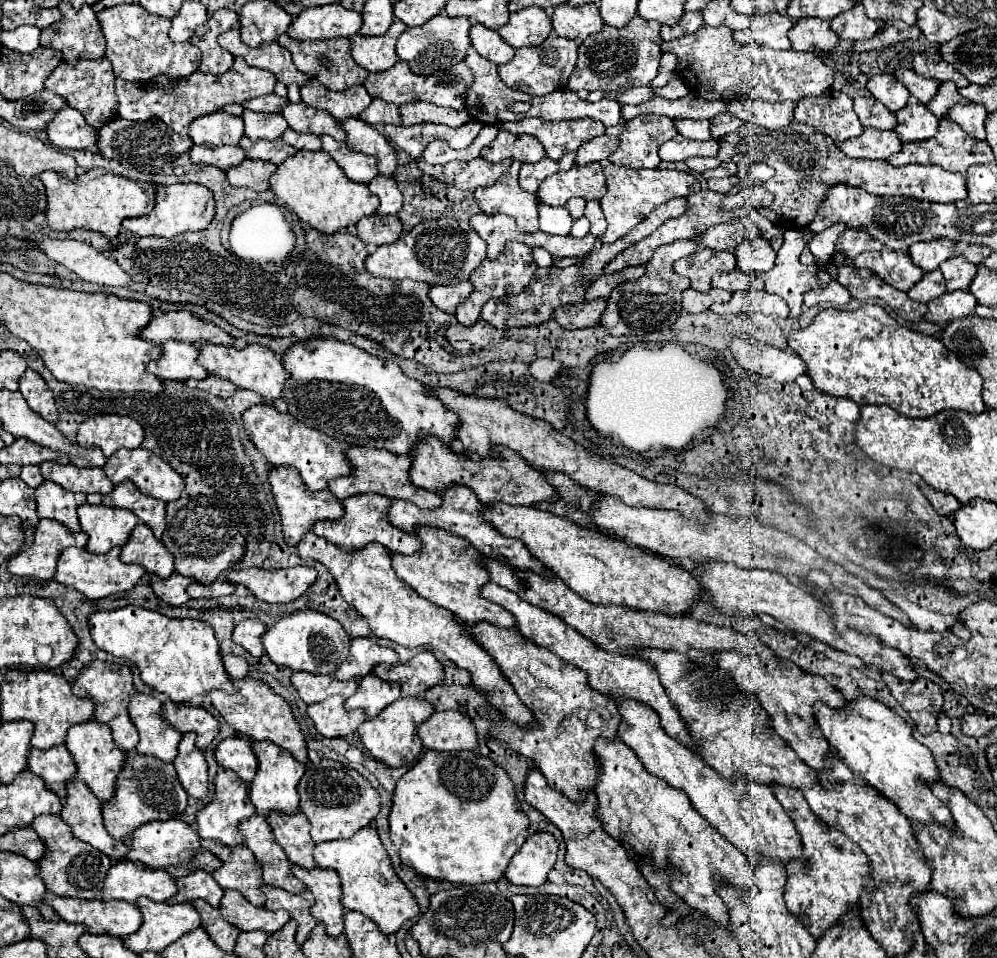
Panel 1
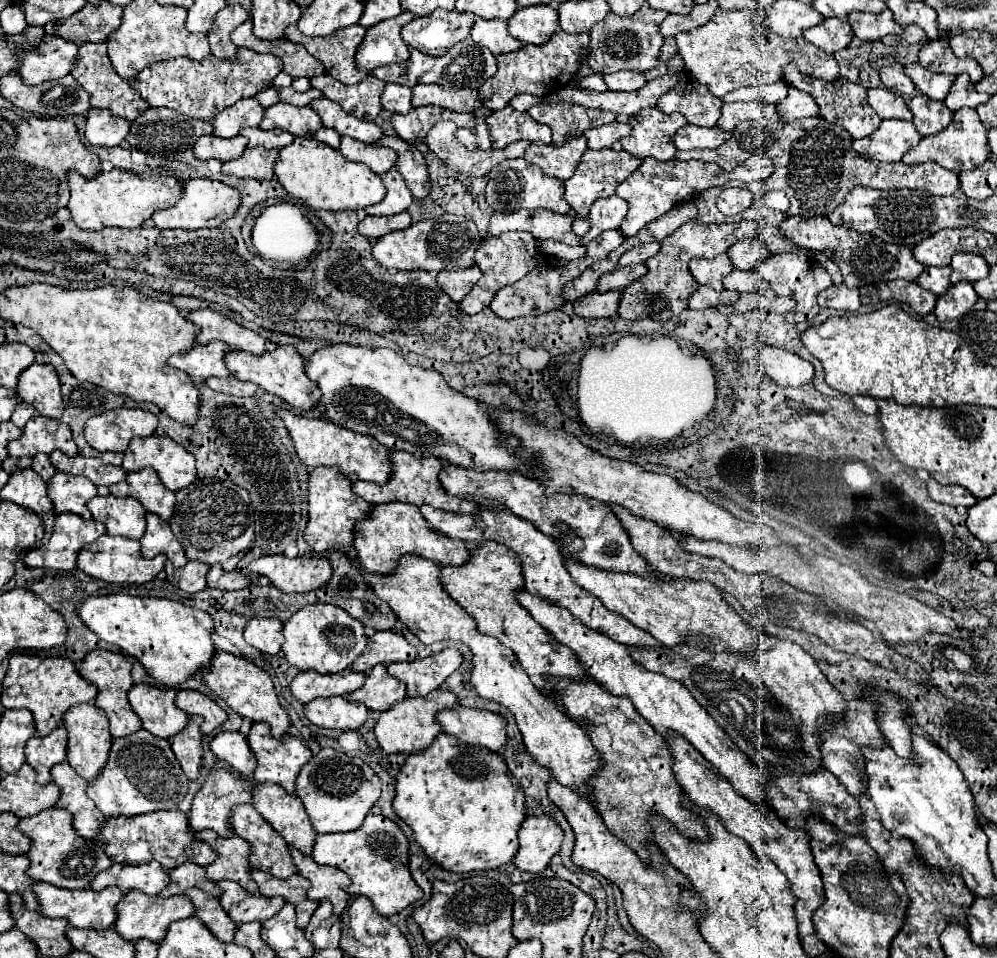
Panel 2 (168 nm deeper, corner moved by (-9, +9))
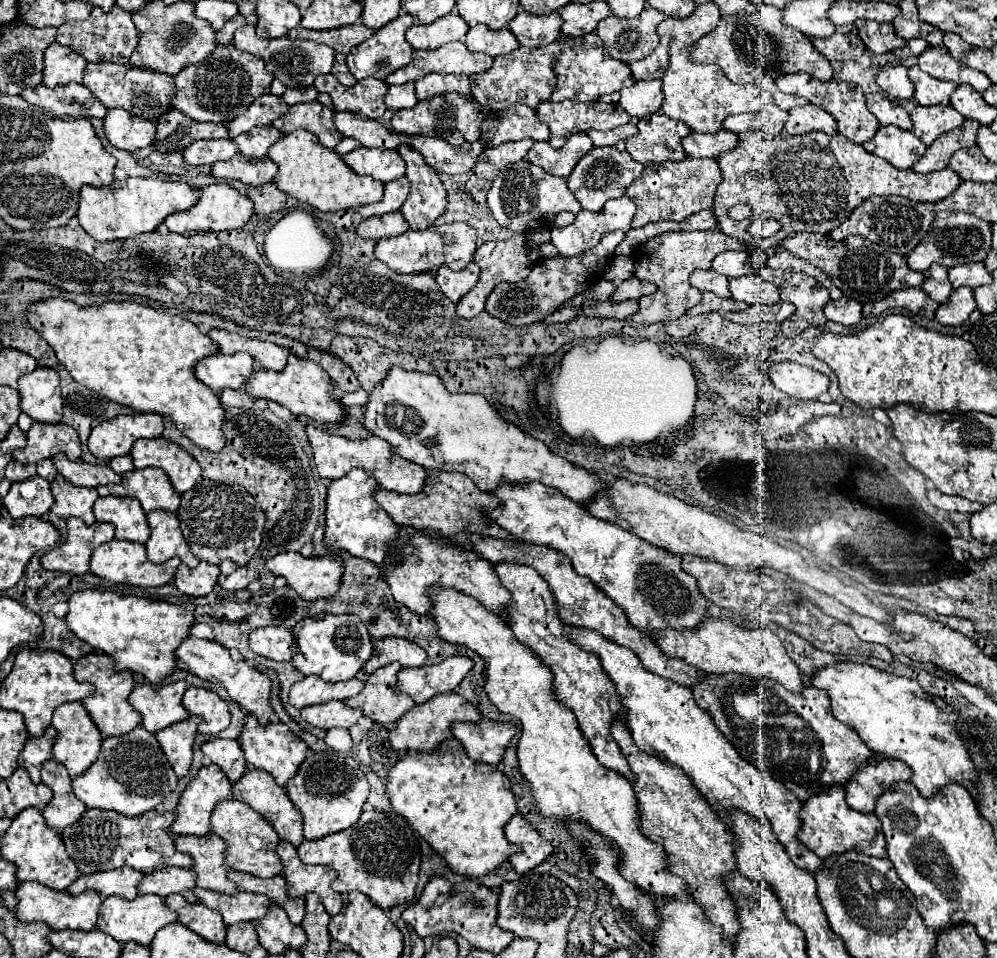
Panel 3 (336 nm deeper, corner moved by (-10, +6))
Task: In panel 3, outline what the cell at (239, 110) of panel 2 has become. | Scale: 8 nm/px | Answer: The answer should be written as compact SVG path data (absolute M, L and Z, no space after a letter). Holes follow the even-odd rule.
M272 93L260 97L260 101L254 101L248 111L244 111L240 117L236 117L230 125L230 137L236 137L240 133L250 131L252 127L262 127L262 125L270 125L274 119L282 117L284 113L288 113L288 105L284 103L282 97L276 97Z

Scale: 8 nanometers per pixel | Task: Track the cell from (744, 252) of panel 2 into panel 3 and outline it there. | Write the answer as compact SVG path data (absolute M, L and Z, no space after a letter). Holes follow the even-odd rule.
M724 251L712 261L712 269L726 277L740 277L752 273L750 255L746 251Z

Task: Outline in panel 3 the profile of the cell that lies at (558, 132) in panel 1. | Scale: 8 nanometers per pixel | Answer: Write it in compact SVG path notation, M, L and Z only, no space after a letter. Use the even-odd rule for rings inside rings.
M542 103L536 109L536 117L550 127L550 145L560 147L566 143L568 135L588 131L588 129L612 129L630 121L630 115L620 109L620 105L608 103Z

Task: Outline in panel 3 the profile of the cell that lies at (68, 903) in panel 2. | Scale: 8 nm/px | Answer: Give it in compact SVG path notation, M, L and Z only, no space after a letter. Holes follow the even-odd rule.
M18 883L16 885L16 917L22 923L46 923L52 931L62 929L82 929L90 931L96 927L96 919L100 913L102 897L94 891L84 891L80 895L70 895L66 891L54 891L40 883Z

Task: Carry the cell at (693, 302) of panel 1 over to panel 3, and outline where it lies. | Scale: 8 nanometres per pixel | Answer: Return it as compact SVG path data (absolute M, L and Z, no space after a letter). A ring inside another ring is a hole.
M706 293L704 299L702 299L702 303L700 303L698 307L690 309L688 315L698 315L700 311L722 311L722 309L724 309L724 299L714 297L714 293ZM704 301L706 301L706 303L704 303Z

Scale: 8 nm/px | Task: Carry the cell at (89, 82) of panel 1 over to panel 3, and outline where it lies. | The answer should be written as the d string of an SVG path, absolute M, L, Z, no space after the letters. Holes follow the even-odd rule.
M88 63L84 71L84 85L108 109L120 107L148 121L156 121L164 113L168 113L172 109L172 95L176 93L172 75L156 73L152 69L132 69L132 65L116 65L116 63Z

